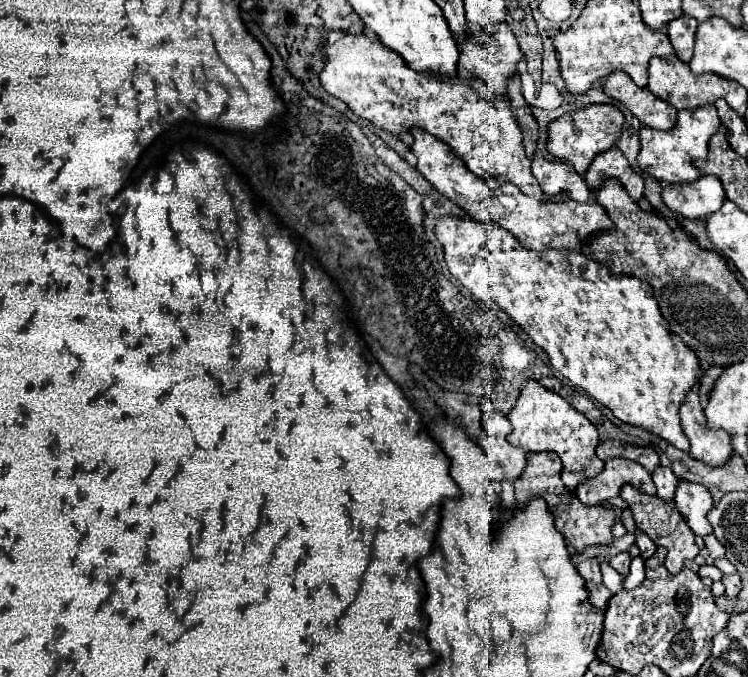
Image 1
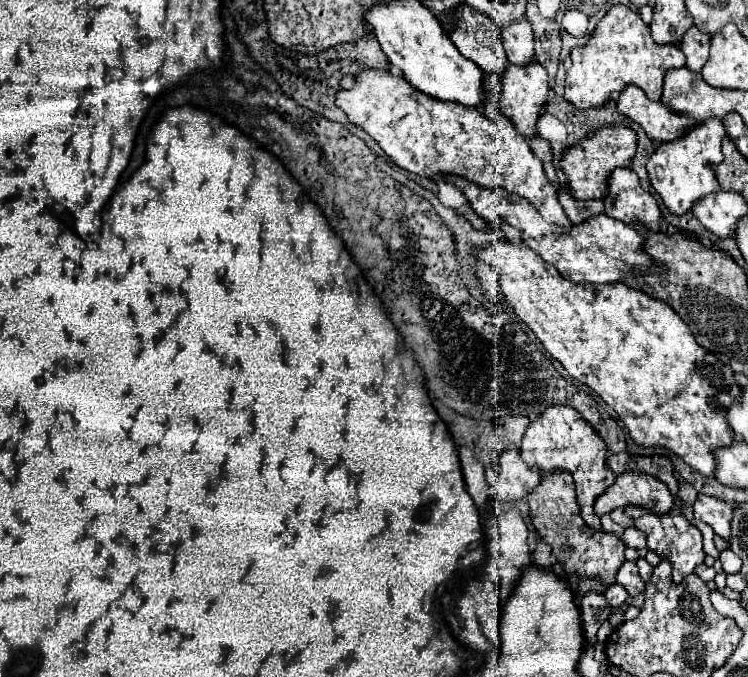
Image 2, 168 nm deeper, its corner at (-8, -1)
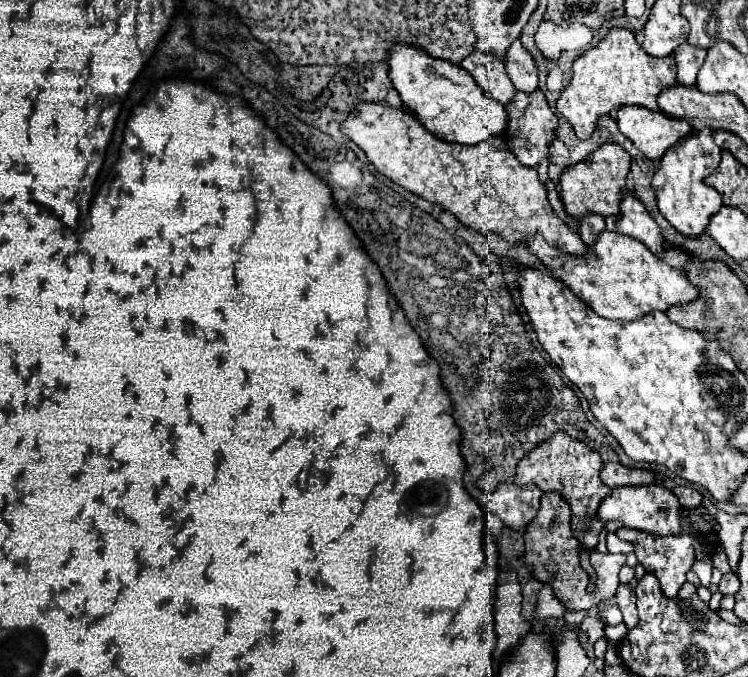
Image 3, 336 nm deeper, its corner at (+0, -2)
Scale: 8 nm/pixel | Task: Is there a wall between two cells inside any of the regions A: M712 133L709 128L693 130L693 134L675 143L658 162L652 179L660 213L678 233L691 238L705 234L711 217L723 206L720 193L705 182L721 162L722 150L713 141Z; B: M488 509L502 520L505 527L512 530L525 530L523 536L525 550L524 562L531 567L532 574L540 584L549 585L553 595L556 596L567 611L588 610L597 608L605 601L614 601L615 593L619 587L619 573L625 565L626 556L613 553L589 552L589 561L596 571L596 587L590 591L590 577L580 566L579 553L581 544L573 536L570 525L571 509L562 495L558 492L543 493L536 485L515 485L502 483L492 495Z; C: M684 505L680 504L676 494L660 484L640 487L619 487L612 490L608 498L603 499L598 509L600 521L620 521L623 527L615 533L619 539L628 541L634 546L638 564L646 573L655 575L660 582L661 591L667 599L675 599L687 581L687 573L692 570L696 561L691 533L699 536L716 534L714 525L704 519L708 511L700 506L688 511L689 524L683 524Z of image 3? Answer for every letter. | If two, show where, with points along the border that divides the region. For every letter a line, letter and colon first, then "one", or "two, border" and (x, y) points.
A: one
B: two, border (543, 494), (535, 516), (523, 528)
C: two, border (623, 526), (657, 535), (677, 535), (682, 531), (686, 531), (689, 534)

